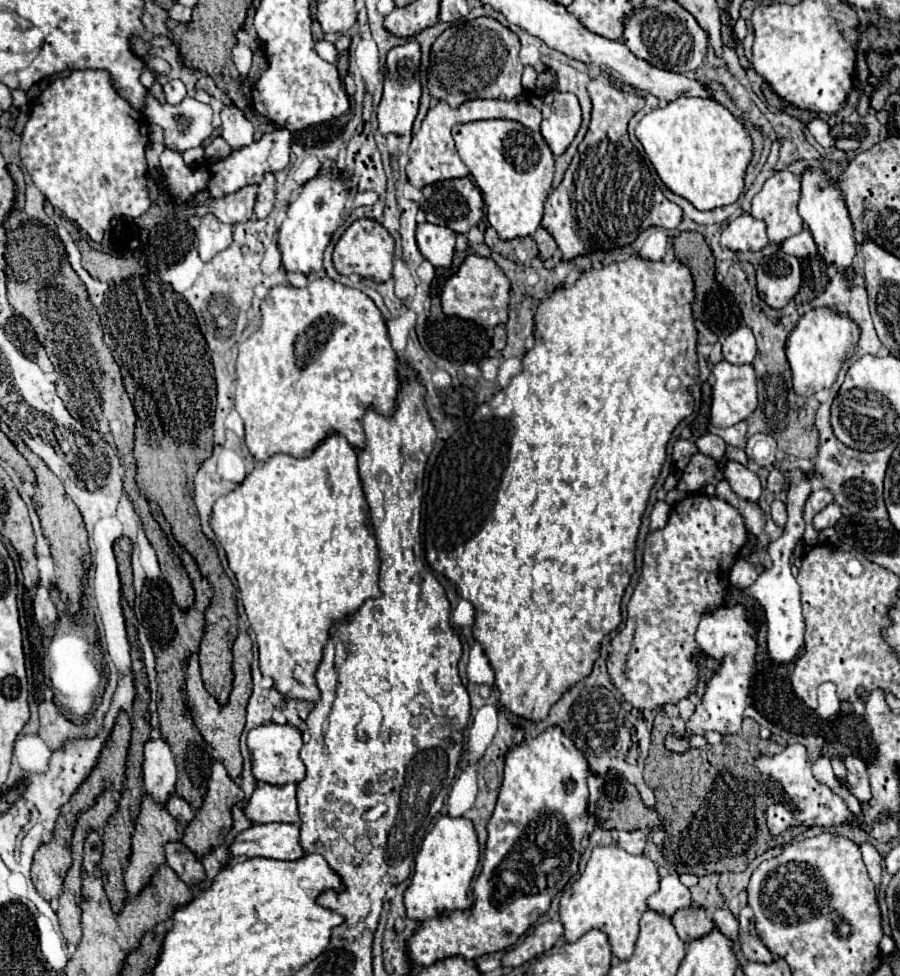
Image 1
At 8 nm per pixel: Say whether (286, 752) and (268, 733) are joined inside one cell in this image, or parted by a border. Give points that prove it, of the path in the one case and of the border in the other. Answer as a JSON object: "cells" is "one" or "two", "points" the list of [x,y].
{"cells":"one","points":[[278,740]]}

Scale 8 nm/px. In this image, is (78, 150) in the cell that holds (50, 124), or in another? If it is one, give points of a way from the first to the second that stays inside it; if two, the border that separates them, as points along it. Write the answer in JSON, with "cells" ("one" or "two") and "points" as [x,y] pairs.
{"cells":"one","points":[[61,139]]}

